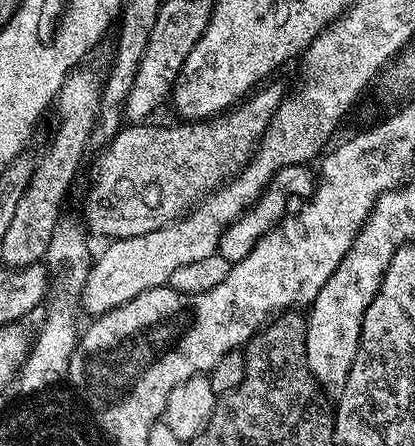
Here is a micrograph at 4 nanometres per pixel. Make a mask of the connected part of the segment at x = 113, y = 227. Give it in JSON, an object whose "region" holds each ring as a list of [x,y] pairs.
{"region":[[[270,80],[245,97],[239,105],[217,118],[202,122],[182,122],[181,127],[153,125],[149,121],[131,123],[121,128],[112,142],[98,154],[100,156],[95,163],[93,179],[81,212],[86,228],[94,236],[101,235],[111,241],[136,238],[137,235],[160,230],[190,213],[207,195],[234,178],[251,161],[268,123],[287,97],[287,87],[275,80]]]}

